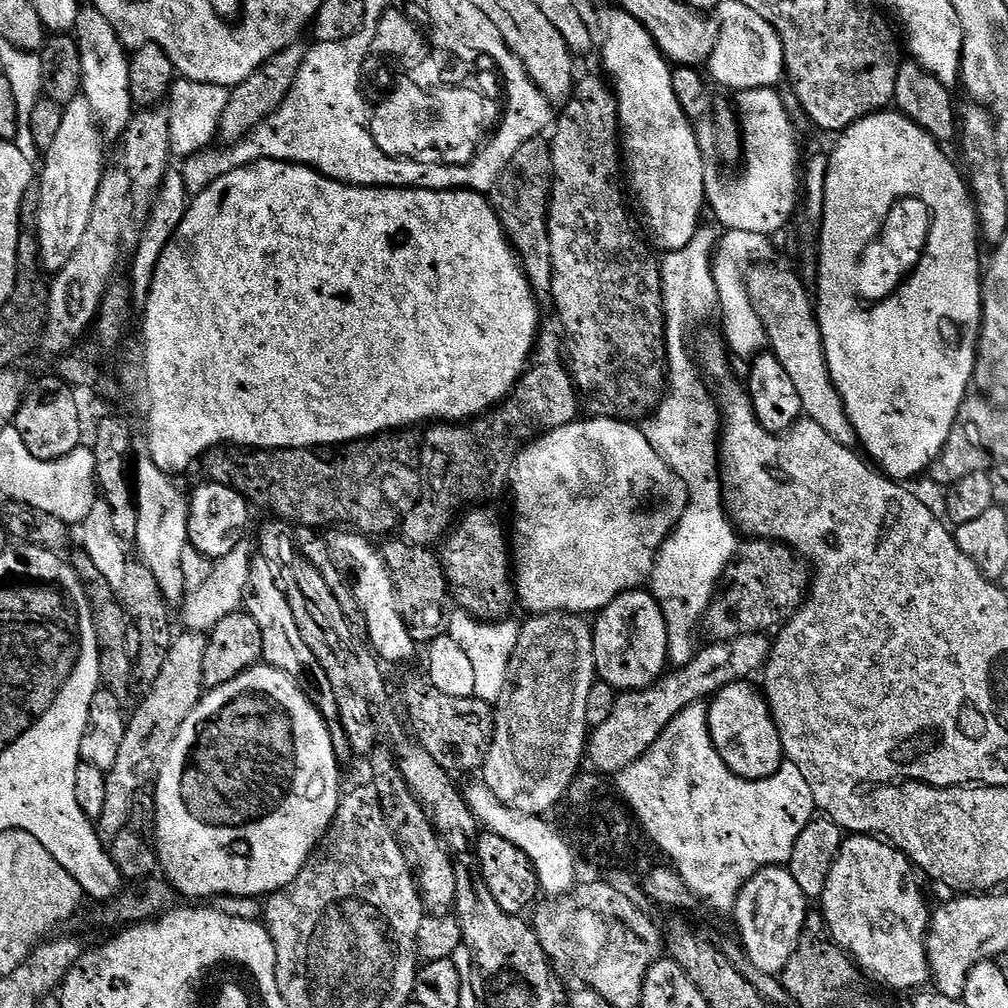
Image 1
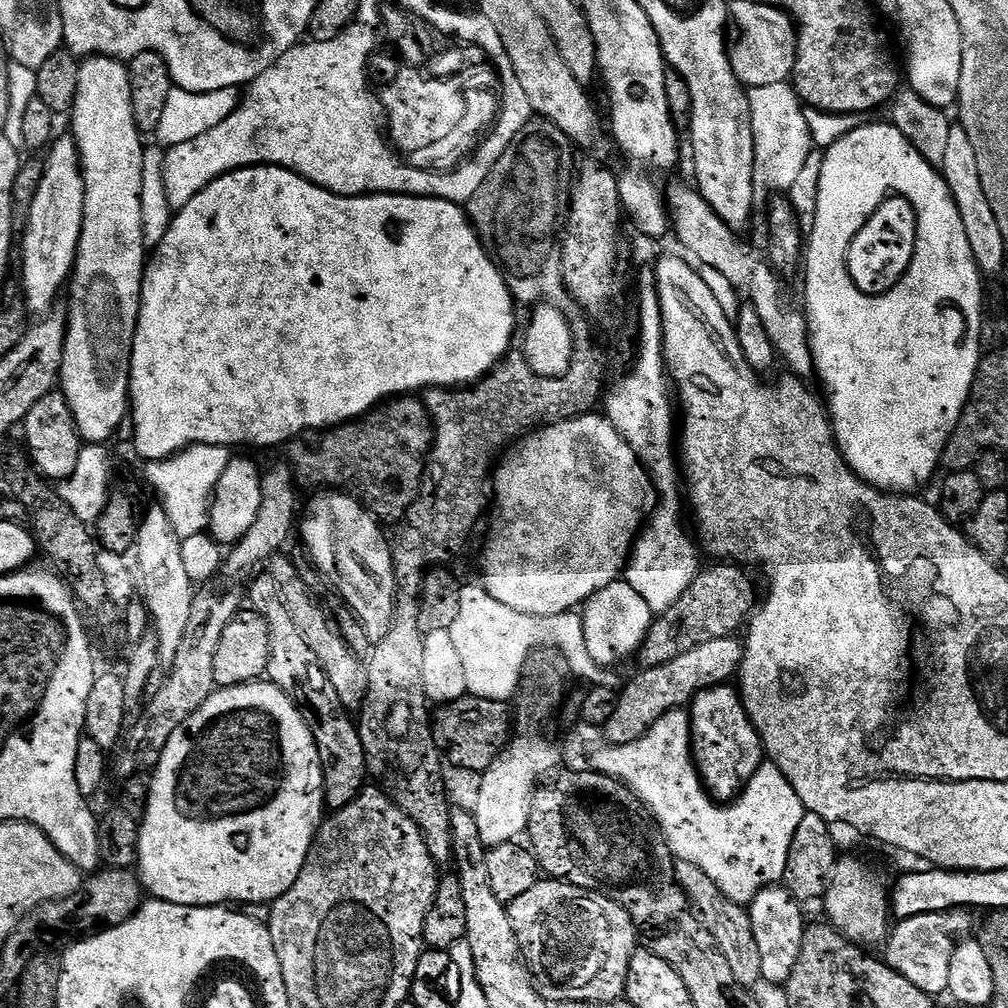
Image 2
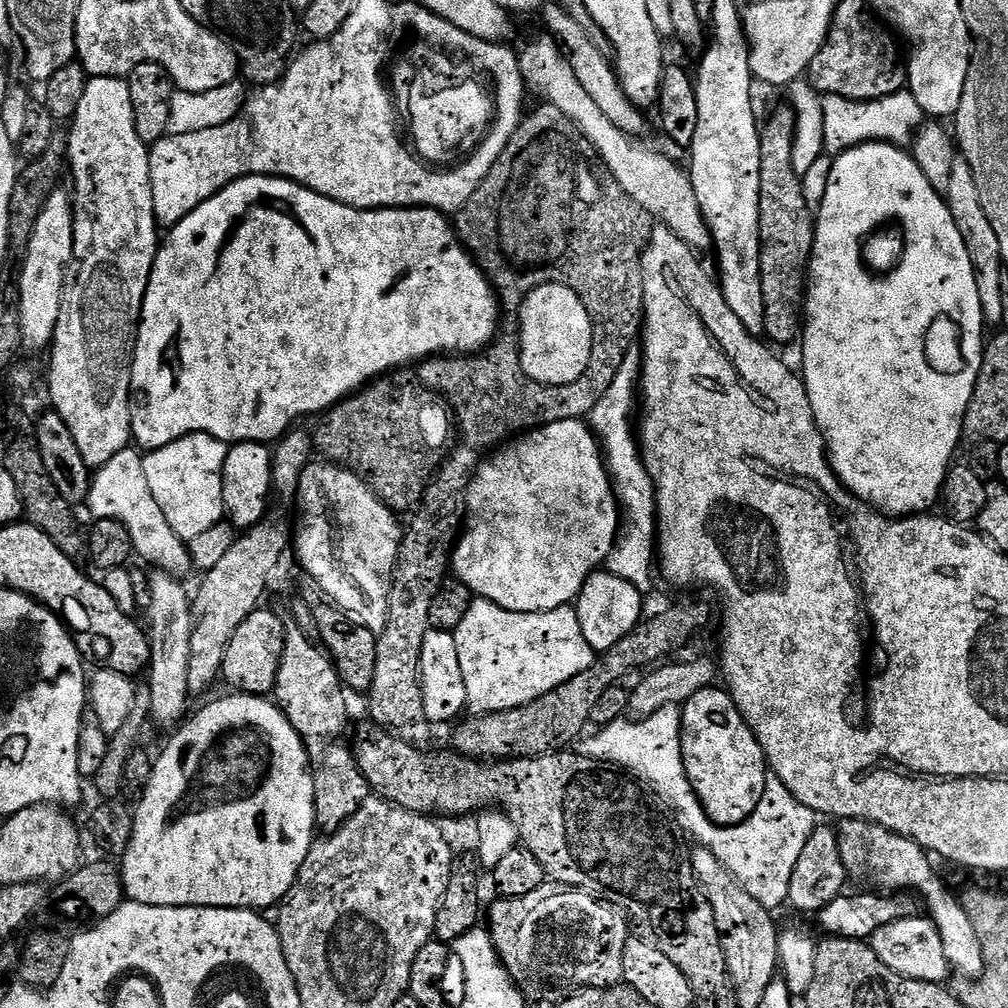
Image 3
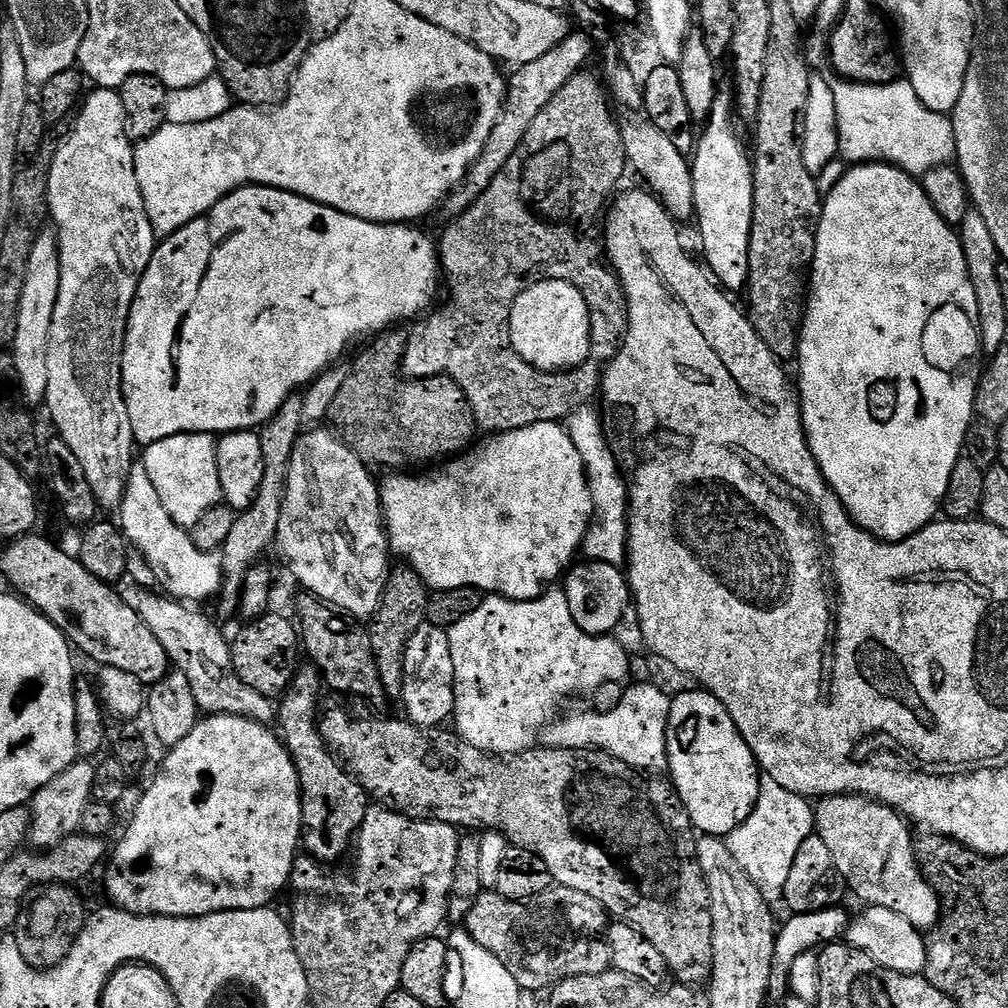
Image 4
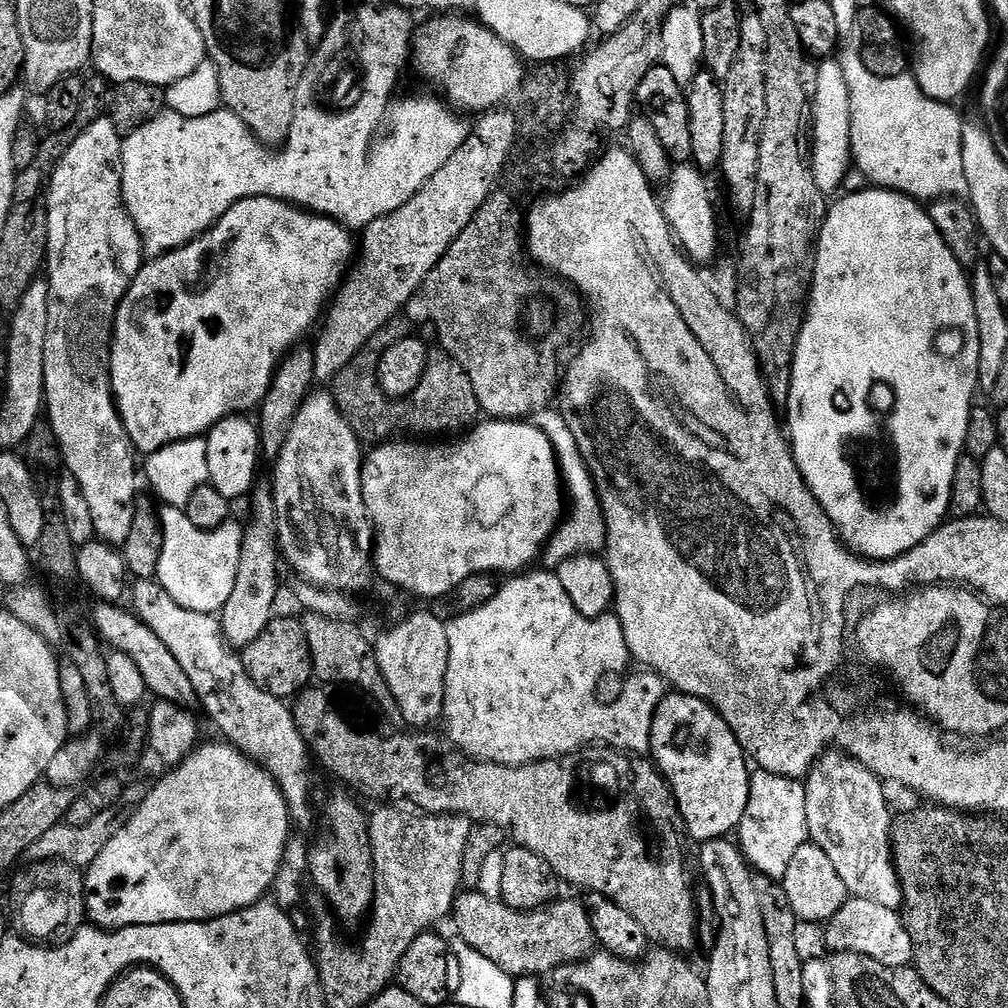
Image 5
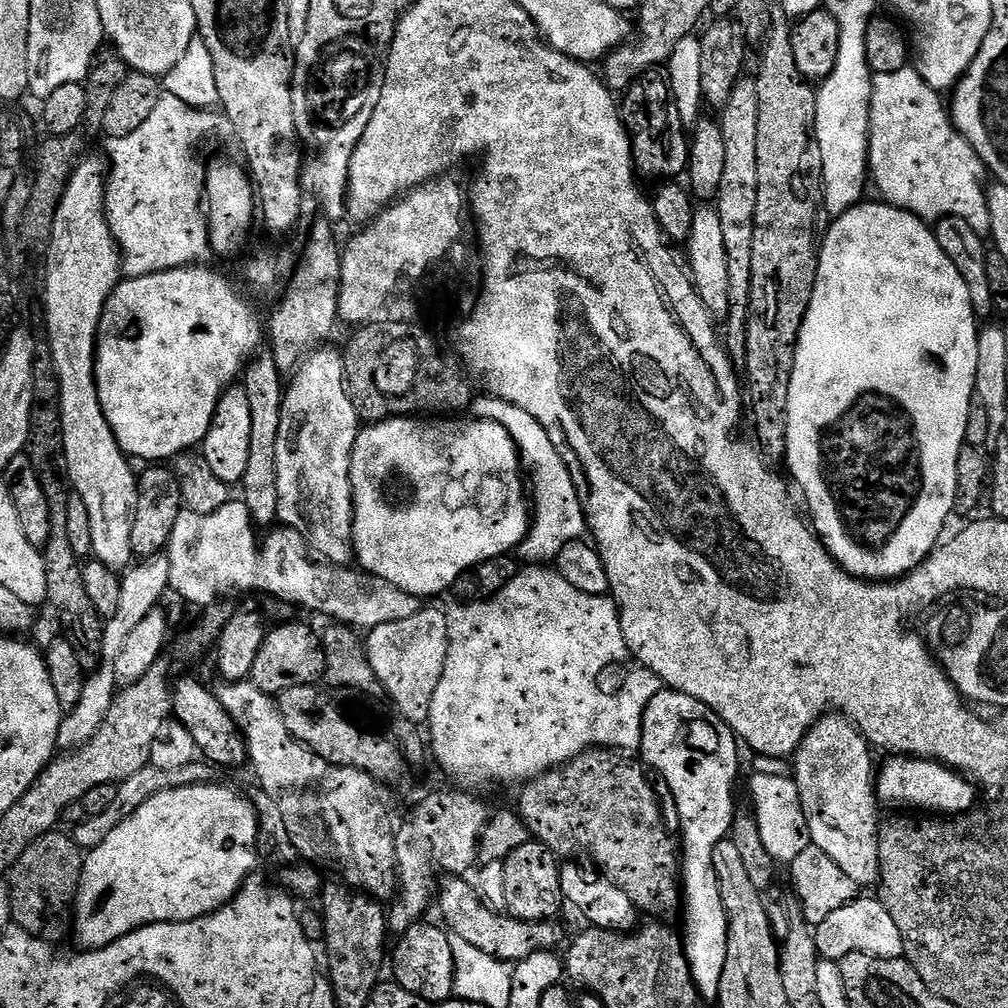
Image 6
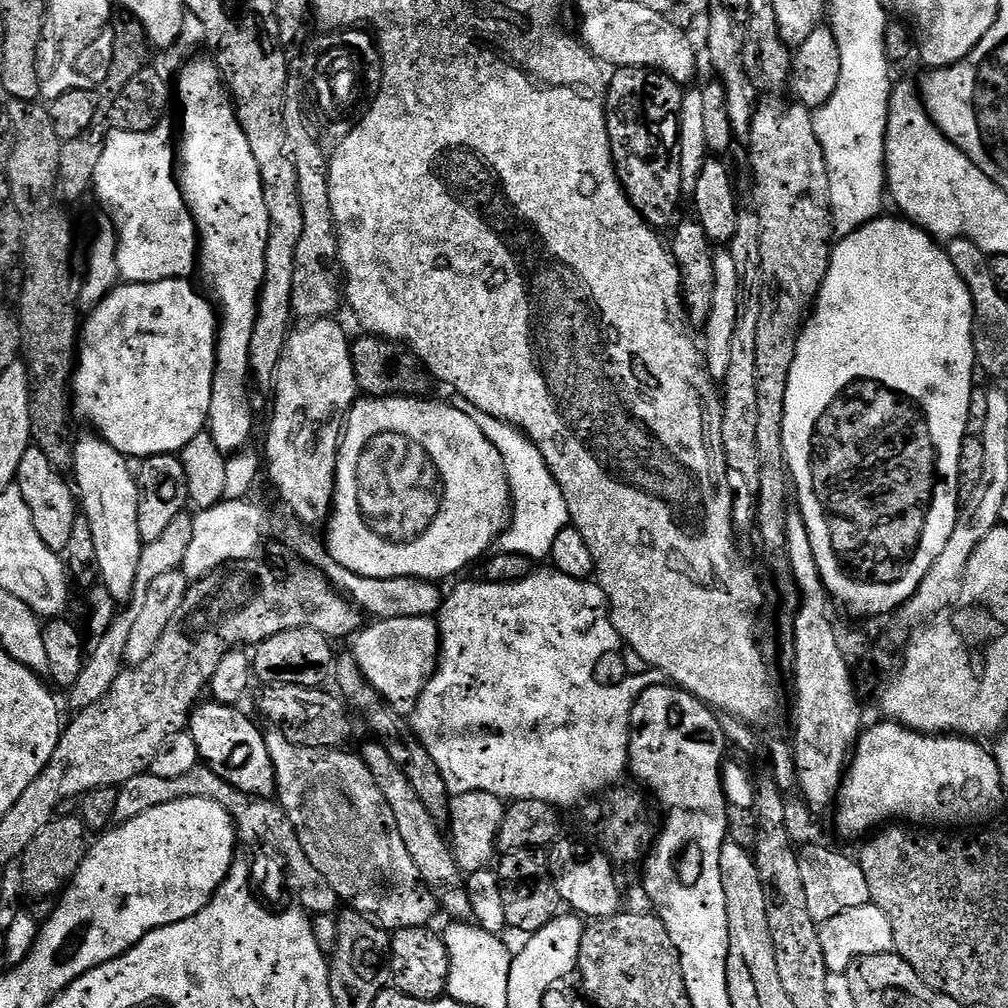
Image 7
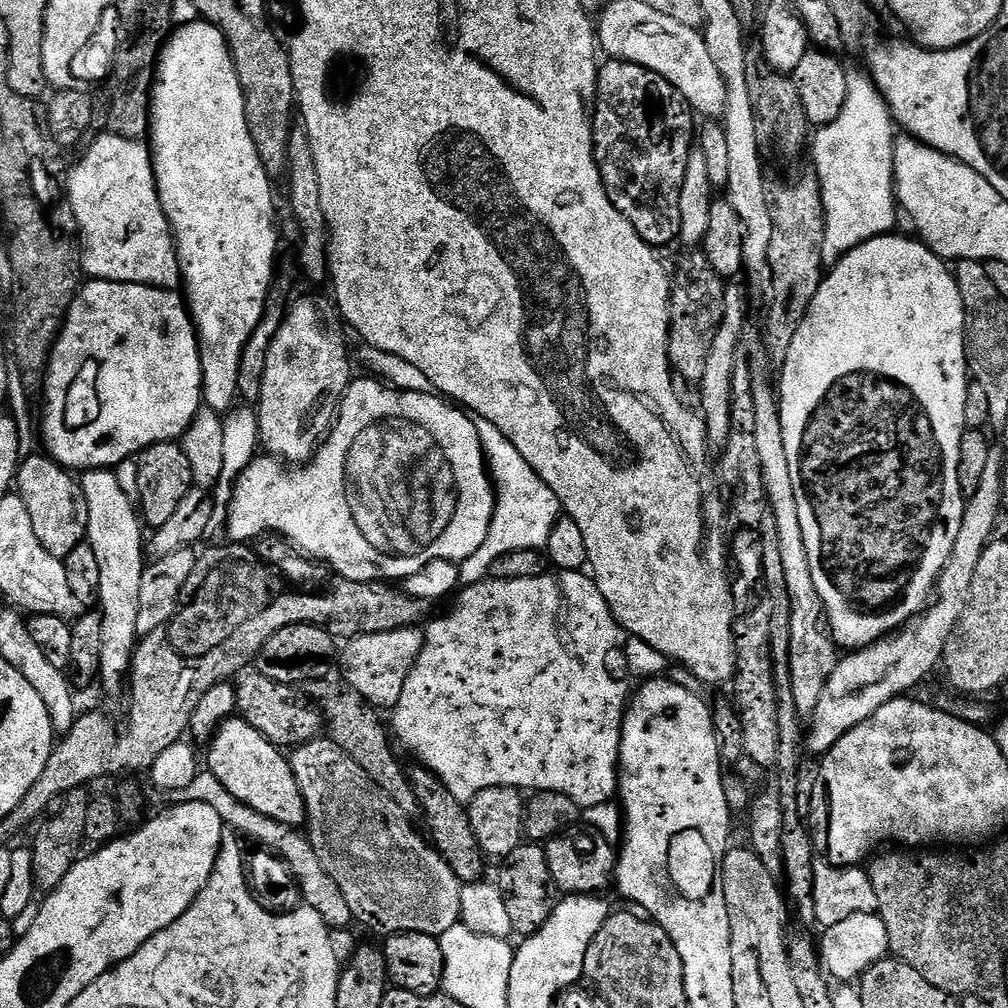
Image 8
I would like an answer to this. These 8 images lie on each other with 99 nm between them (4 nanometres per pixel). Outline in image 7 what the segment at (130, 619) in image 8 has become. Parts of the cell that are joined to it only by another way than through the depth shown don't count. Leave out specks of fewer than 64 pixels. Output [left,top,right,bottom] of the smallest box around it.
[74,435,142,602]

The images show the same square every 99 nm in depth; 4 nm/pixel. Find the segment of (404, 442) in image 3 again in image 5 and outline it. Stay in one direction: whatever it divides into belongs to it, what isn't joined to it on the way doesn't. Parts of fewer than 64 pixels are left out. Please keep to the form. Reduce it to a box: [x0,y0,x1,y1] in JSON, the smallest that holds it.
[334,318,482,442]

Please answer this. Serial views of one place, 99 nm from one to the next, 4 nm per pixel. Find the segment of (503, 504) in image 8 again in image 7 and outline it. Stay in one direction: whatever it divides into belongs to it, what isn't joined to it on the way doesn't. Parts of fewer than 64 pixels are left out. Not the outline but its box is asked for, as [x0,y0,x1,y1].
[478,412,570,562]

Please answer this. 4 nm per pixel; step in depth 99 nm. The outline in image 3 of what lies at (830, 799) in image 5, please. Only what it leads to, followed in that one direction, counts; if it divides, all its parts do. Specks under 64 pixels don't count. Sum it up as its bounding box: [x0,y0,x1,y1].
[838,820,984,978]

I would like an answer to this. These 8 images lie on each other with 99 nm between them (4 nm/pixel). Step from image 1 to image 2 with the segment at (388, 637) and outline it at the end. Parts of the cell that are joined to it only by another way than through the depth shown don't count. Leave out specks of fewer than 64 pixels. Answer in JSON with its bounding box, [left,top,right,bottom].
[298,490,396,642]

